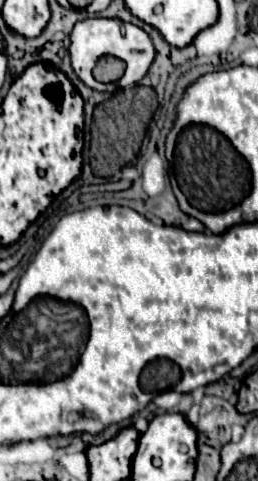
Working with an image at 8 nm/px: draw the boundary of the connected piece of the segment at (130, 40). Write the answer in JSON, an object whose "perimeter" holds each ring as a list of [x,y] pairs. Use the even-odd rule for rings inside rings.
{"perimeter":[[[89,18],[89,20],[81,20],[75,24],[73,32],[71,32],[71,46],[69,46],[69,54],[71,54],[71,66],[75,70],[75,74],[79,76],[79,80],[97,90],[97,92],[115,92],[119,88],[127,88],[137,84],[149,70],[153,58],[155,58],[155,48],[147,36],[145,30],[133,26],[133,24],[125,24],[117,18]],[[101,56],[117,56],[119,60],[123,60],[127,64],[125,74],[121,80],[113,82],[113,84],[101,84],[97,80],[91,78],[91,70],[97,64],[97,60]]]}

